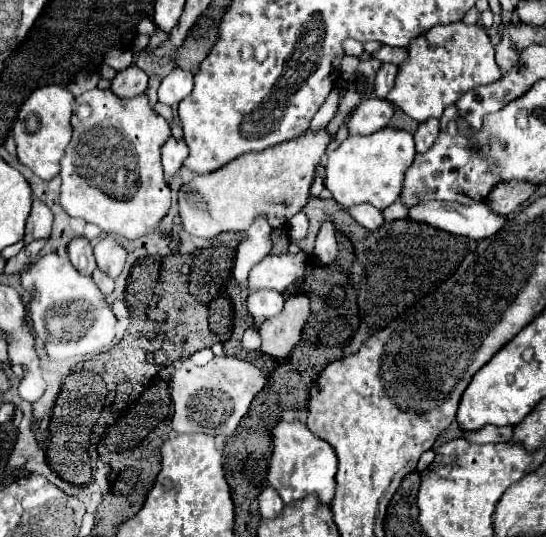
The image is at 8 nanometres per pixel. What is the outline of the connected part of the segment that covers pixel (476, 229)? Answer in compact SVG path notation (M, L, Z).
M418 203L410 209L410 217L452 235L470 239L484 239L494 235L506 221L504 215L492 213L486 203L476 203L472 207L456 203Z

